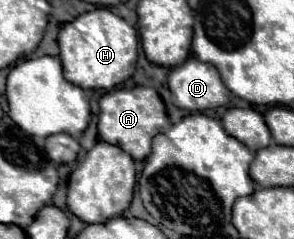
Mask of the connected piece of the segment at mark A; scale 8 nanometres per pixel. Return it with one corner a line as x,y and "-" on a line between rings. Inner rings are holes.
131,87
109,91
99,99
99,107
101,107
99,137
111,145
119,145
125,153
129,153
137,161
143,161
151,153
151,139
157,133
165,133
171,127
165,103
153,87

